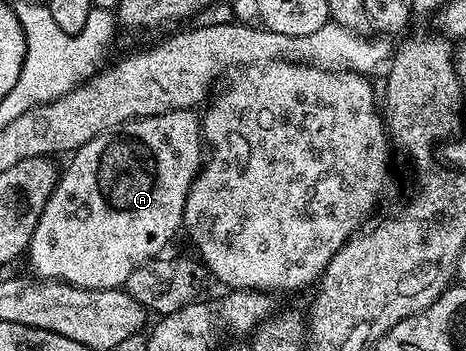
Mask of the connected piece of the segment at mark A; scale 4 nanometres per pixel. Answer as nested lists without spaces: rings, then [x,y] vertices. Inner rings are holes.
[[[194,109],[174,110],[148,118],[136,118],[134,122],[127,122],[123,126],[116,126],[113,130],[106,130],[103,134],[93,136],[93,140],[86,142],[79,150],[70,155],[67,167],[62,167],[59,182],[55,191],[49,196],[41,216],[37,220],[37,228],[33,228],[31,242],[27,245],[25,258],[31,261],[30,273],[39,280],[53,282],[68,282],[77,288],[89,288],[90,290],[118,290],[126,287],[129,280],[129,272],[141,264],[145,264],[151,258],[158,258],[163,250],[171,242],[175,233],[180,233],[183,226],[183,213],[185,212],[185,200],[189,196],[191,186],[205,161],[205,143],[201,129],[201,118]]]

